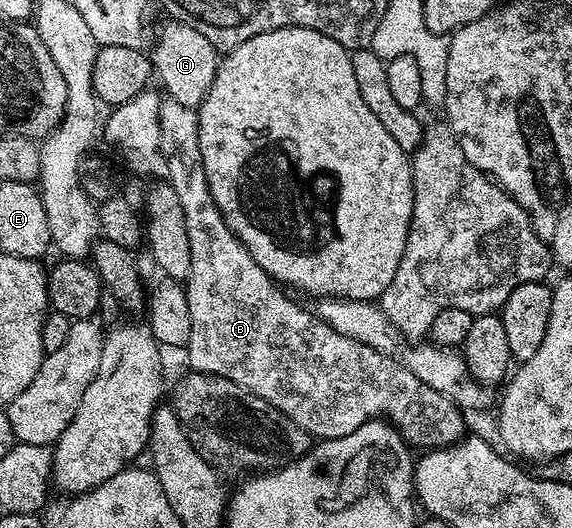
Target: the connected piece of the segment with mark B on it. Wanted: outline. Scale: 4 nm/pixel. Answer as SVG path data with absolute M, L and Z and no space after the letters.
M170 99L162 100L161 110L159 111L159 127L161 128L159 153L163 158L163 165L165 161L166 167L169 168L169 174L167 174L169 185L175 187L175 195L179 199L179 204L183 207L183 220L187 223L187 240L189 246L191 246L191 269L188 277L183 282L185 294L187 295L187 307L191 307L191 335L189 336L189 344L187 346L187 352L189 352L188 368L194 373L214 373L223 379L231 379L231 383L239 383L239 387L259 395L259 399L267 399L276 409L287 414L304 433L308 433L310 438L313 439L330 441L336 437L351 435L351 431L363 427L363 423L384 418L386 415L388 420L399 430L401 438L410 446L416 447L418 445L418 450L421 451L441 449L444 445L453 445L456 441L466 436L466 414L455 403L451 403L451 399L439 395L439 391L435 391L435 387L427 387L427 383L415 379L415 375L411 375L411 371L407 371L400 360L394 359L390 354L380 353L377 349L367 347L347 335L341 335L339 331L332 329L323 318L318 317L316 312L309 310L308 313L303 306L296 305L285 294L288 292L284 288L278 287L273 278L268 277L263 271L263 267L259 267L259 263L255 263L255 259L251 259L245 244L239 241L237 236L230 231L228 223L223 219L223 215L219 211L219 207L209 190L207 175L203 171L203 155L199 151L199 119L197 118L197 109L183 107L183 103L177 103Z

